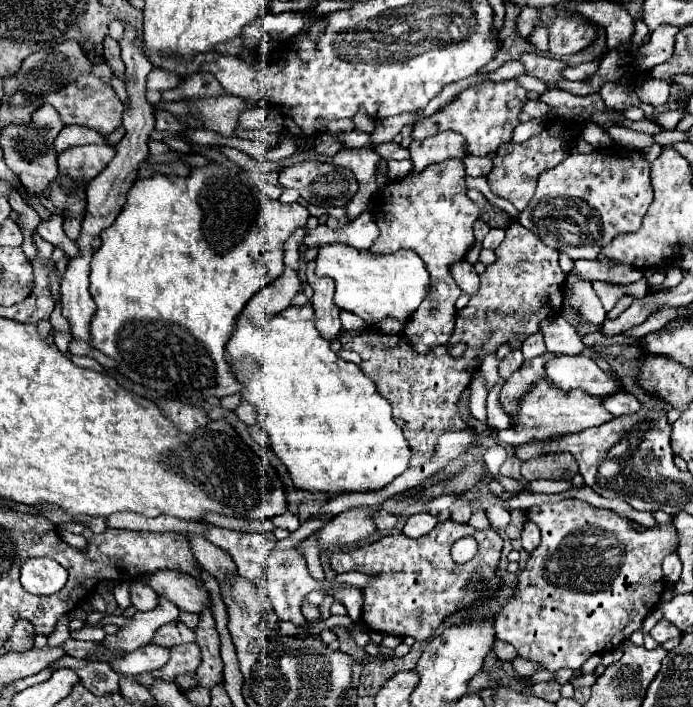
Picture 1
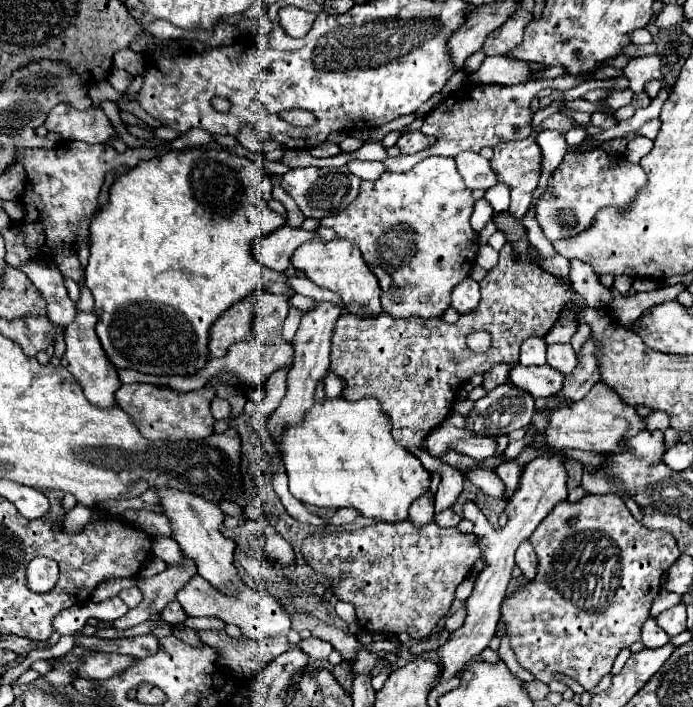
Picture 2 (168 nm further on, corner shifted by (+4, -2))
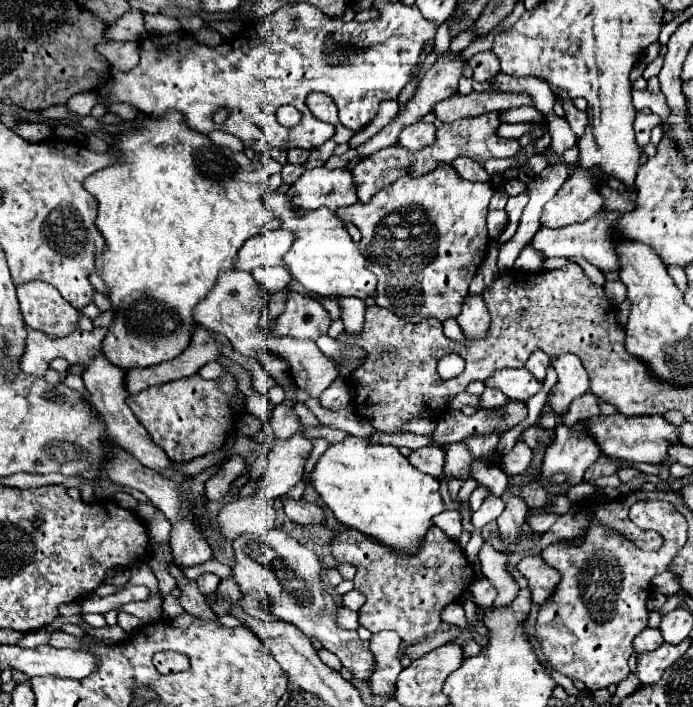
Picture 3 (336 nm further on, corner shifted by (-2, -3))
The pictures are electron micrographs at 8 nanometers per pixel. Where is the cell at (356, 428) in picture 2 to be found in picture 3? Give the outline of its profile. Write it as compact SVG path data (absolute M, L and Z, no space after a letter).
M349 435L345 441L331 445L317 461L309 477L309 487L321 495L325 505L333 511L335 519L341 521L343 527L357 529L367 537L375 537L375 541L383 541L383 545L387 545L387 549L395 549L395 553L417 553L419 541L423 541L427 529L435 525L433 517L445 511L439 495L439 481L435 477L415 469L397 447L369 445L365 437Z

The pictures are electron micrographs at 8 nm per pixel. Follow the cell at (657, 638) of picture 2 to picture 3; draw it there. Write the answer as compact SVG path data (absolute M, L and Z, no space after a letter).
M645 629L643 633L639 633L635 637L635 643L633 643L633 649L637 655L645 653L645 651L655 651L659 645L663 643L663 637L659 633L659 629Z

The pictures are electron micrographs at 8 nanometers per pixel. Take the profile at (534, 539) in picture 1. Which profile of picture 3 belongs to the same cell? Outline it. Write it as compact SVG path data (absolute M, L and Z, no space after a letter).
M525 557L517 569L527 577L529 589L533 593L533 601L543 605L551 593L555 593L555 585L559 583L559 571L549 567L541 557Z

